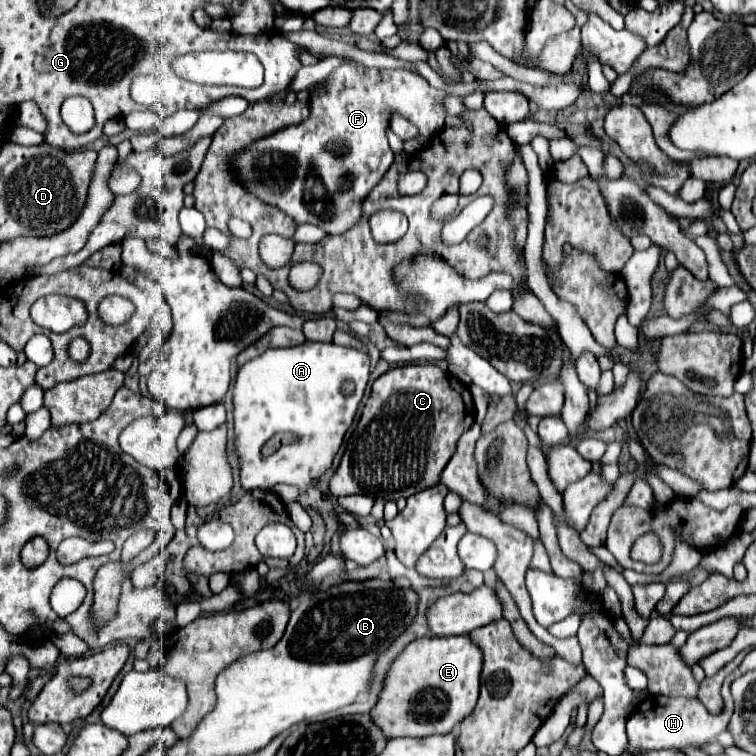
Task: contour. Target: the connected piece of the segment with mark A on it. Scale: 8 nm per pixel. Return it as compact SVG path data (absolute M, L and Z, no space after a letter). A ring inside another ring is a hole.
M304 342L292 348L266 350L258 358L244 364L234 382L232 402L234 402L234 450L240 464L240 484L246 492L252 488L270 490L276 484L284 483L300 490L310 490L319 483L320 477L332 465L336 452L342 446L344 434L348 432L358 404L364 396L364 388L368 384L370 374L370 358L366 352L358 348L344 348L332 342ZM344 380L354 380L356 390L352 396L342 396L340 386ZM278 432L296 432L298 436L294 444L281 446L274 454L263 458L260 454L262 446Z

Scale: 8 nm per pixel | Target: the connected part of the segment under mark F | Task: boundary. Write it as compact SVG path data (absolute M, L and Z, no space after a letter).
M342 64L326 80L314 84L310 94L310 118L302 120L298 126L286 126L266 138L258 138L258 142L234 154L230 170L234 170L234 176L242 182L242 186L246 186L246 190L250 190L250 194L256 194L262 202L276 206L296 224L306 222L322 228L326 234L342 234L360 220L362 200L394 162L394 154L386 138L392 114L396 112L408 118L418 128L419 135L430 140L444 128L446 116L442 100L446 96L446 92L434 90L420 74L410 70L362 70L352 64Z

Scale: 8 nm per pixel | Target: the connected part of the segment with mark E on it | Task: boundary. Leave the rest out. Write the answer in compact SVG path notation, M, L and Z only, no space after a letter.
M468 636L416 638L390 664L370 718L386 738L450 734L476 706L480 670L482 652Z

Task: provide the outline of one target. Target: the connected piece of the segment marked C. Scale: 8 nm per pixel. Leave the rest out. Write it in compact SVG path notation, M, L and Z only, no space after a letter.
M410 364L392 368L372 384L372 394L362 410L354 438L348 442L344 458L330 480L330 492L334 496L370 494L372 498L382 496L384 500L398 500L408 498L418 490L436 486L444 466L456 450L454 442L458 442L472 422L474 404L470 390L446 370L438 368L436 364Z

